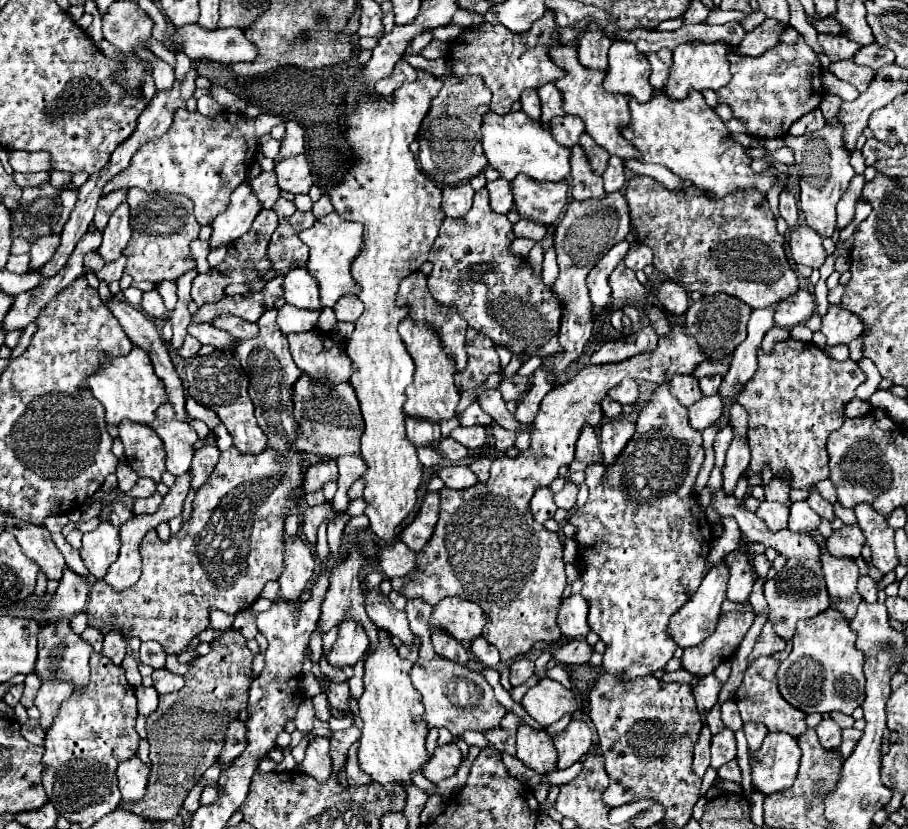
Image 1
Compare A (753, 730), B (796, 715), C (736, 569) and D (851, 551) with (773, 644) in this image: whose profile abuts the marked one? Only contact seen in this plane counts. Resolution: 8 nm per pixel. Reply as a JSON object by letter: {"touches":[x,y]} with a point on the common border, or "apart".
{"A":"apart","B":{"touches":[758,657]},"C":"apart","D":"apart"}

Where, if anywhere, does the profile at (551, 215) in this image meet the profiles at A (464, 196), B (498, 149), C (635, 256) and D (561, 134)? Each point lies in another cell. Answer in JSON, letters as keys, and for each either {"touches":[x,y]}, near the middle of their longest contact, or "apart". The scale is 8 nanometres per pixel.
{"A":"apart","B":{"touches":[538,180]},"C":"apart","D":"apart"}

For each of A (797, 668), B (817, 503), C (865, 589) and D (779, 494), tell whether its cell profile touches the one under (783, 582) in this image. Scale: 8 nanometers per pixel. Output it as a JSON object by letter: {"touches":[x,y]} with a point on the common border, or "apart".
{"A":{"touches":[806,618]},"B":"apart","C":"apart","D":"apart"}

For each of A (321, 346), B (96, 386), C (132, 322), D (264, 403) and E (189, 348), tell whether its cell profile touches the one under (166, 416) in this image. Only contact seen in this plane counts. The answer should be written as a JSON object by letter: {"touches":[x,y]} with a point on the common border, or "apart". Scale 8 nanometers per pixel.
{"A":"apart","B":{"touches":[155,411]},"C":{"touches":[174,414]},"D":"apart","E":"apart"}

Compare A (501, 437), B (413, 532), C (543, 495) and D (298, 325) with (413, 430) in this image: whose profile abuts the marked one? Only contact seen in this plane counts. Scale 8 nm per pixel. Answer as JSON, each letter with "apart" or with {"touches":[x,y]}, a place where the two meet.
{"A":"apart","B":"apart","C":"apart","D":"apart"}

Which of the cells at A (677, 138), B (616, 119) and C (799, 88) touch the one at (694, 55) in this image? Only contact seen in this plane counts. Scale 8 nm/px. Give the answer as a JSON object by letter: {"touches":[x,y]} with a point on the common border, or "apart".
{"A":{"touches":[679,99]},"B":"apart","C":{"touches":[729,72]}}

